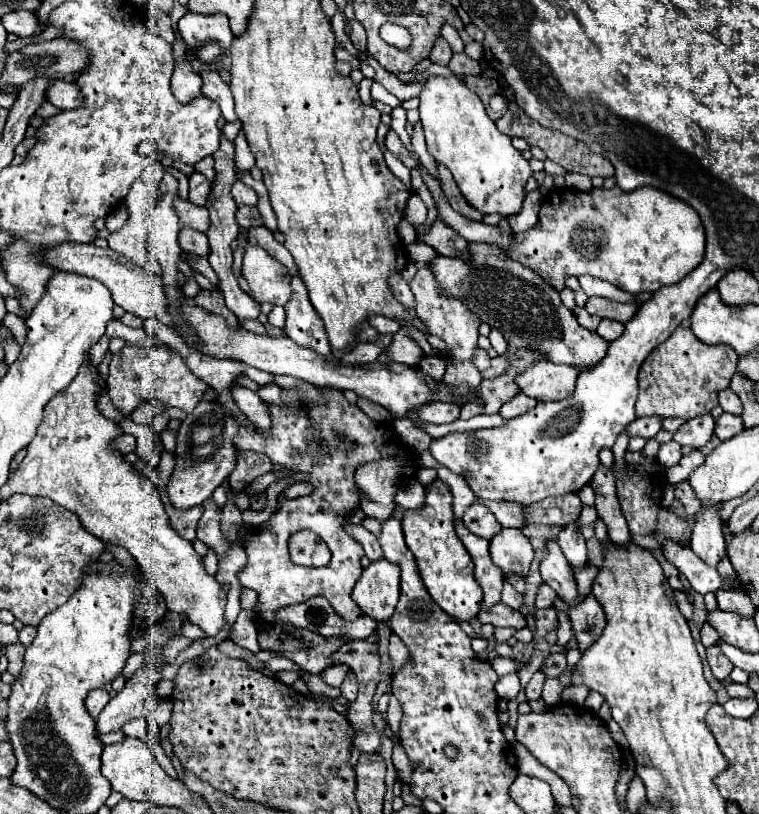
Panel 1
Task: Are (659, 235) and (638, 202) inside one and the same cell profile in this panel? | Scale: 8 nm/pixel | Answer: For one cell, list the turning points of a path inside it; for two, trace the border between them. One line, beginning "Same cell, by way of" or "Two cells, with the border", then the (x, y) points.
Same cell, by way of (650, 218)

